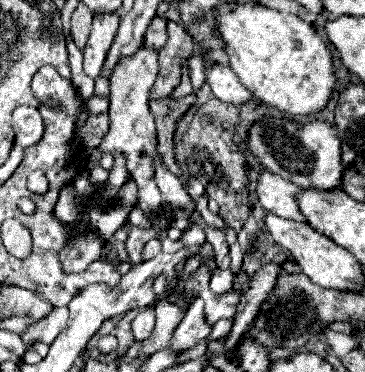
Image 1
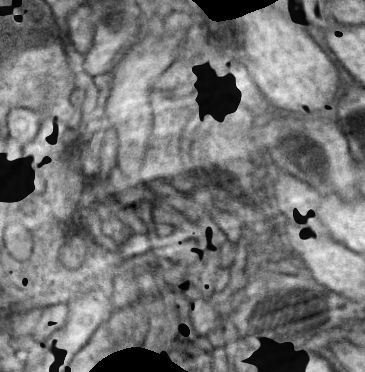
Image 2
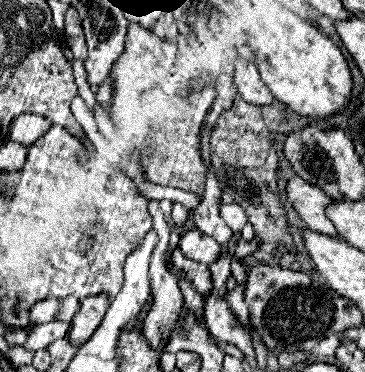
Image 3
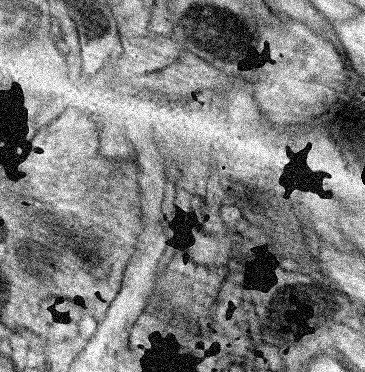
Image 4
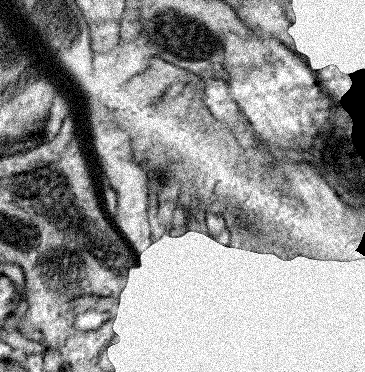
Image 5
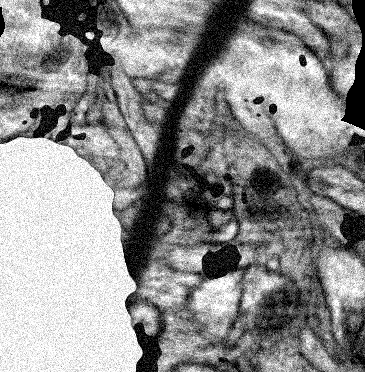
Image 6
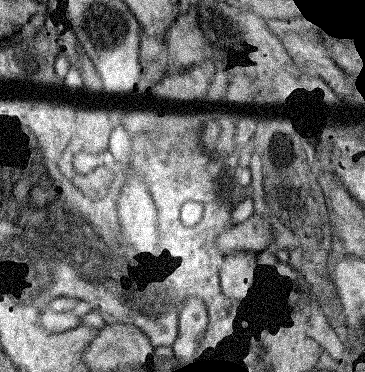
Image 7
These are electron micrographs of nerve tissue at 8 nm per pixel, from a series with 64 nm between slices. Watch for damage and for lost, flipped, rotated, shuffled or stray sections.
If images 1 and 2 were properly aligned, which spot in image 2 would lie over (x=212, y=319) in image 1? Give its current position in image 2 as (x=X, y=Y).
(x=209, y=315)

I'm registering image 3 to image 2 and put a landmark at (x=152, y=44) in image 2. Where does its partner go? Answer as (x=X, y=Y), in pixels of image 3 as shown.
(x=139, y=54)

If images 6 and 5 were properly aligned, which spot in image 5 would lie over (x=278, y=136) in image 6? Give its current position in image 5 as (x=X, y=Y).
(x=252, y=131)

